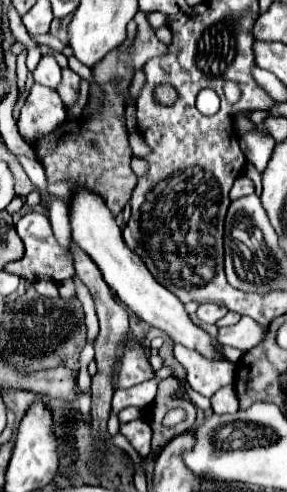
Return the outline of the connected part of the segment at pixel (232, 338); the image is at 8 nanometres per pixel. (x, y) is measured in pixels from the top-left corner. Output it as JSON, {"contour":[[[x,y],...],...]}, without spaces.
{"contour":[[[241,317],[241,321],[233,327],[221,327],[217,341],[221,345],[249,351],[265,339],[265,333],[267,333],[267,329],[261,329],[261,325],[257,325],[257,321],[253,321],[251,317]]]}

